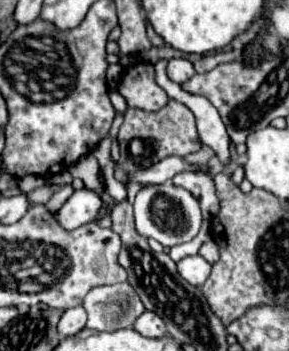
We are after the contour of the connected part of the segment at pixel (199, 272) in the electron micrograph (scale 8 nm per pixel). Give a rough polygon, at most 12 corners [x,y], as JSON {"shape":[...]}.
{"shape":[[199,254],[177,262],[179,274],[201,286],[211,264]]}

